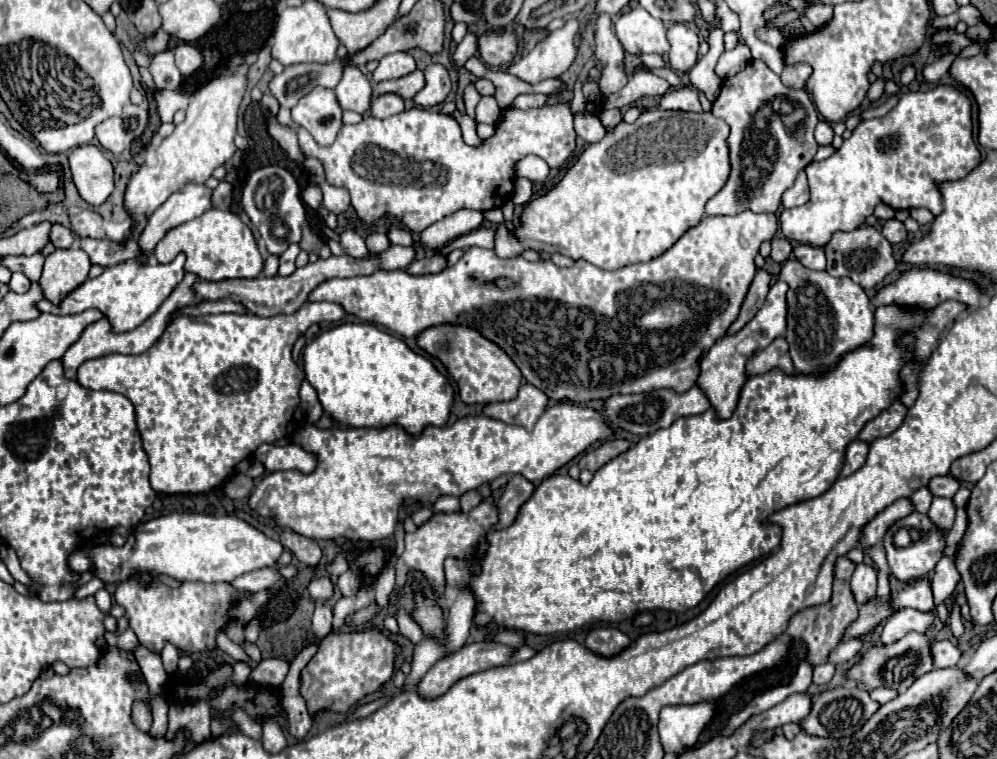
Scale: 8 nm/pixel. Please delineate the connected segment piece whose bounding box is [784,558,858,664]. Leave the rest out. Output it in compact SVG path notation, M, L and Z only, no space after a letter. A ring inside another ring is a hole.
M838 558L834 564L834 588L832 588L832 598L830 598L830 610L826 610L826 604L822 606L812 606L804 608L798 614L794 614L788 622L788 628L784 634L792 634L796 638L802 638L808 644L808 654L814 664L824 664L828 658L828 652L840 644L840 638L846 630L846 626L856 620L858 614L858 604L852 598L852 590L848 586L848 578L852 576L854 564L848 558Z

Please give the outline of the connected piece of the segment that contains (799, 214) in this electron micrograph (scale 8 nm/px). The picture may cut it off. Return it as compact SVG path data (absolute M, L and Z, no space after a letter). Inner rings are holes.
M936 84L934 88L926 90L926 92L906 92L900 96L900 102L898 106L894 106L886 116L882 118L870 118L870 120L862 120L854 130L852 130L852 136L848 140L844 140L844 144L840 146L840 150L836 150L830 158L822 160L822 162L810 162L806 166L806 174L808 174L808 182L810 182L810 200L802 206L796 206L796 208L790 208L790 210L784 210L782 216L780 216L780 228L784 232L784 236L792 242L800 242L800 244L810 244L810 246L826 246L832 238L834 232L850 232L858 226L862 226L864 218L868 218L874 208L878 204L886 204L894 210L912 210L912 208L928 208L934 216L942 212L942 198L940 198L940 192L936 190L936 182L942 182L942 180L952 180L952 178L964 178L964 174L968 174L972 168L976 168L980 164L980 150L978 146L974 144L974 138L972 138L972 102L966 94L962 94L956 86L952 84Z

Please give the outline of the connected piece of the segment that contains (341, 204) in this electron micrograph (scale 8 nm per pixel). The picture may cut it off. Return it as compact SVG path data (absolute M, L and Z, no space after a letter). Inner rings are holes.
M326 182L320 188L322 188L322 194L324 194L322 206L326 206L334 214L342 214L342 212L348 210L348 206L350 206L350 194L348 194L346 188L328 186Z

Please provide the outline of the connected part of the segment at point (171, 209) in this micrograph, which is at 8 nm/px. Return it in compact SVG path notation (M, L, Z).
M186 182L182 190L174 192L148 220L148 226L140 234L140 248L144 254L138 258L138 262L148 260L148 254L172 226L194 220L206 210L212 210L212 206L212 190L206 188L206 184Z

